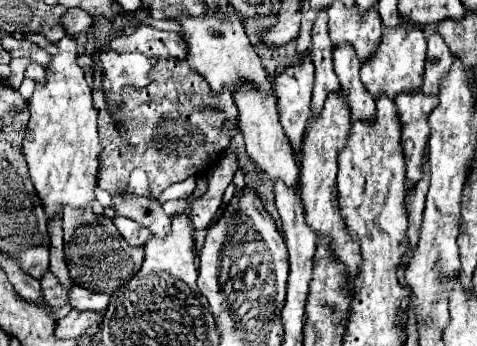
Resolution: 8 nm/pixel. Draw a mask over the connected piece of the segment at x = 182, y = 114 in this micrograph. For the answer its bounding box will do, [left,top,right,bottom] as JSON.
[98,26,238,198]

